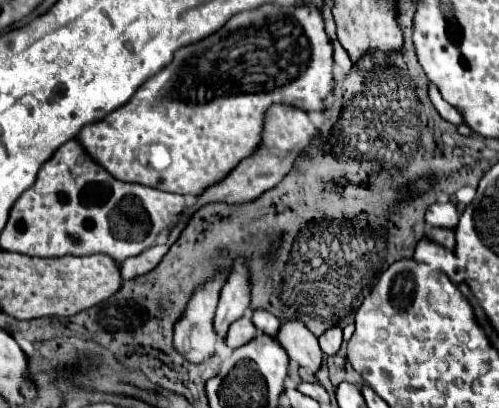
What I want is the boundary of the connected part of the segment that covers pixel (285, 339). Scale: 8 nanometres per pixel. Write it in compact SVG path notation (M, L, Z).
M300 319L282 321L278 341L286 349L290 359L296 359L302 367L316 373L322 363L322 349L318 347L316 335Z

